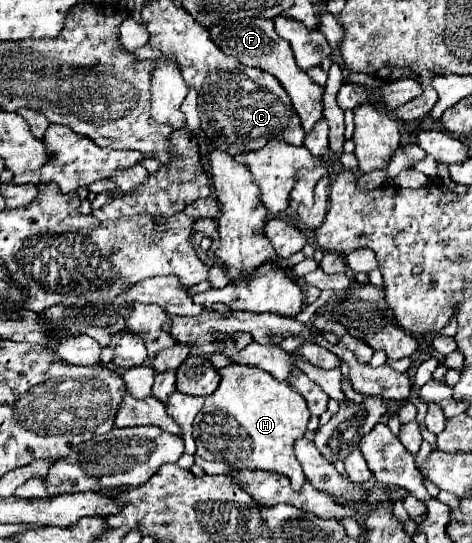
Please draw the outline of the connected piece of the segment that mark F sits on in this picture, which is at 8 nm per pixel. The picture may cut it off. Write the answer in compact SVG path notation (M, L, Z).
M243 18L243 20L217 22L215 26L211 26L211 38L225 54L239 58L239 62L243 62L245 66L263 68L275 76L281 82L281 86L285 86L301 122L303 122L305 132L311 132L313 126L323 118L323 92L325 92L323 86L317 86L315 82L311 82L311 78L307 78L307 74L297 66L291 46L283 38L277 36L277 32L273 28L273 20Z

